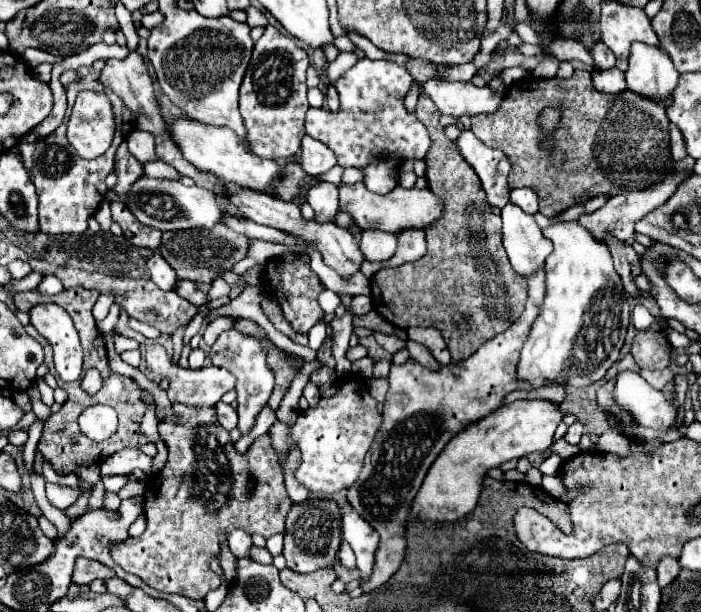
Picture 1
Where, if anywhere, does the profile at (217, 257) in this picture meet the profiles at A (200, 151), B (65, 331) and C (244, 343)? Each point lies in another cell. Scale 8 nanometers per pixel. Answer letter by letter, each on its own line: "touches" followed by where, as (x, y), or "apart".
A: apart
B: apart
C: apart

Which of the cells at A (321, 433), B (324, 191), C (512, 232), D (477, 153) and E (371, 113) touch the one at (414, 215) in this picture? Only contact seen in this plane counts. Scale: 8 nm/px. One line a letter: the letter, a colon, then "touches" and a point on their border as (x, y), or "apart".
A: apart
B: touches (338, 197)
C: apart
D: apart
E: touches (376, 192)

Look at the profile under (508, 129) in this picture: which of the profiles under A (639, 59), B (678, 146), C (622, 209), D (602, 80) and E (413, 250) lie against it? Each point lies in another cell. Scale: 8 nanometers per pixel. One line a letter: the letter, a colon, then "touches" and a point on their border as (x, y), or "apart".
A: touches (645, 96)
B: touches (669, 145)
C: touches (644, 188)
D: touches (603, 92)
E: apart

